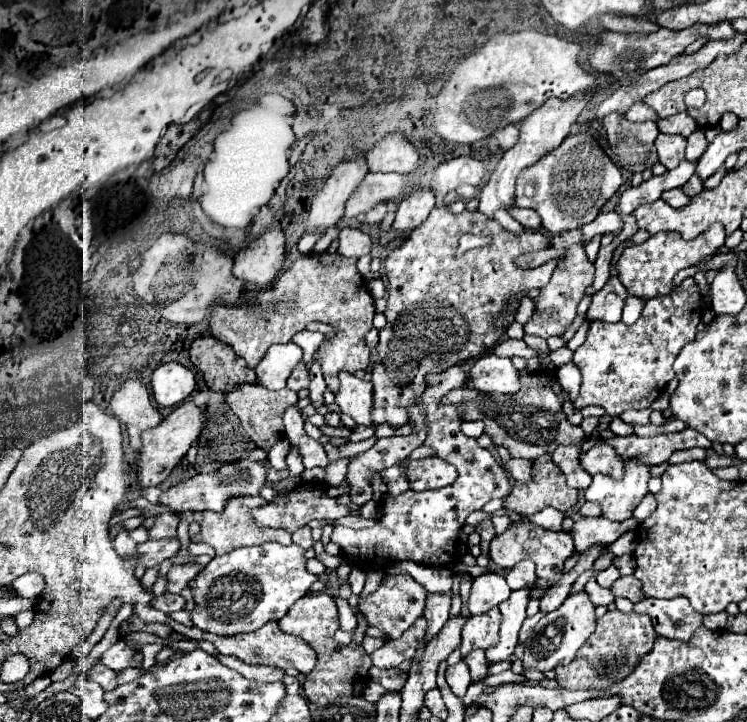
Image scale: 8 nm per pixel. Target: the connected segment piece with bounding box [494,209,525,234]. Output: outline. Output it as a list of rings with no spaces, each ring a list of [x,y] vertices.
[[[498,210],[495,213],[494,219],[499,222],[503,228],[513,232],[513,234],[521,234],[521,232],[525,232],[525,228],[523,228],[523,226],[521,226],[521,224],[517,222],[506,210]]]

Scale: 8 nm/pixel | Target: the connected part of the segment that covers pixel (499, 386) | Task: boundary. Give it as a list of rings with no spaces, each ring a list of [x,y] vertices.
[[[487,354],[475,362],[469,370],[469,386],[479,392],[499,392],[499,394],[515,394],[521,388],[521,374],[511,364],[511,358],[501,358],[495,354]]]

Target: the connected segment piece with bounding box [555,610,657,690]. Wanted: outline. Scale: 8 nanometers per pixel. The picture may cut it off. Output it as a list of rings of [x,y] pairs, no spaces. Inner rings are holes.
[[[607,612],[597,620],[595,632],[587,638],[587,642],[581,646],[581,650],[575,654],[573,662],[561,668],[555,668],[557,680],[561,688],[569,690],[587,690],[587,688],[605,688],[611,686],[613,682],[619,682],[619,678],[625,678],[629,670],[645,656],[657,634],[653,630],[651,618],[645,614],[635,614],[635,612]]]

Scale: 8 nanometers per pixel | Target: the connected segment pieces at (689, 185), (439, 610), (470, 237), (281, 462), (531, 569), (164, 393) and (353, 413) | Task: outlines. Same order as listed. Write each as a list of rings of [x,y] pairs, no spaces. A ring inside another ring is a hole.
[[[693,174],[688,182],[682,187],[682,190],[685,194],[692,198],[699,194],[702,191],[702,188],[703,182],[696,174]]]
[[[429,594],[425,604],[425,620],[427,620],[427,632],[423,638],[423,644],[419,644],[417,654],[413,658],[413,666],[419,664],[419,658],[423,656],[427,644],[433,640],[433,636],[445,626],[449,620],[449,606],[451,606],[451,594]]]
[[[463,234],[461,238],[459,238],[459,246],[457,246],[457,256],[461,256],[461,254],[465,254],[467,250],[471,250],[471,248],[481,248],[481,246],[489,246],[493,242],[493,238],[491,236],[483,236],[483,234]]]
[[[281,440],[281,442],[277,442],[277,444],[269,450],[269,464],[271,464],[275,470],[285,470],[285,468],[287,468],[285,456],[287,456],[289,448],[291,448],[289,442]]]
[[[521,560],[519,564],[515,564],[507,574],[507,584],[511,590],[519,590],[519,588],[525,588],[525,586],[533,586],[537,576],[535,576],[535,566],[533,562],[529,560]]]
[[[177,362],[161,364],[153,372],[151,390],[159,406],[171,408],[181,404],[195,390],[195,376]]]
[[[349,372],[339,374],[341,388],[335,402],[341,406],[343,414],[349,414],[357,424],[371,426],[371,406],[373,406],[373,386],[371,382],[359,380]]]

